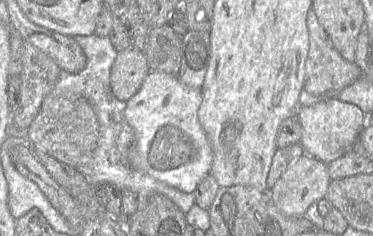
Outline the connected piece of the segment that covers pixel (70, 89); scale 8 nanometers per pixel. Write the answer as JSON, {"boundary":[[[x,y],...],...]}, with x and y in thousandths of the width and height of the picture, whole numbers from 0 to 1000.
{"boundary":[[[257,140],[241,153],[198,153],[233,242],[231,284],[209,309],[164,301],[139,398],[166,411],[217,403],[249,449],[265,517],[265,576],[257,636],[241,678],[204,716],[244,784],[295,775],[322,805],[343,801],[359,818],[416,809],[456,839],[499,911],[523,864],[517,818],[496,818],[408,746],[351,712],[343,691],[343,636],[359,602],[362,564],[340,521],[332,470],[338,432],[314,419],[298,377],[298,292],[316,233],[290,157],[268,157]]]}

